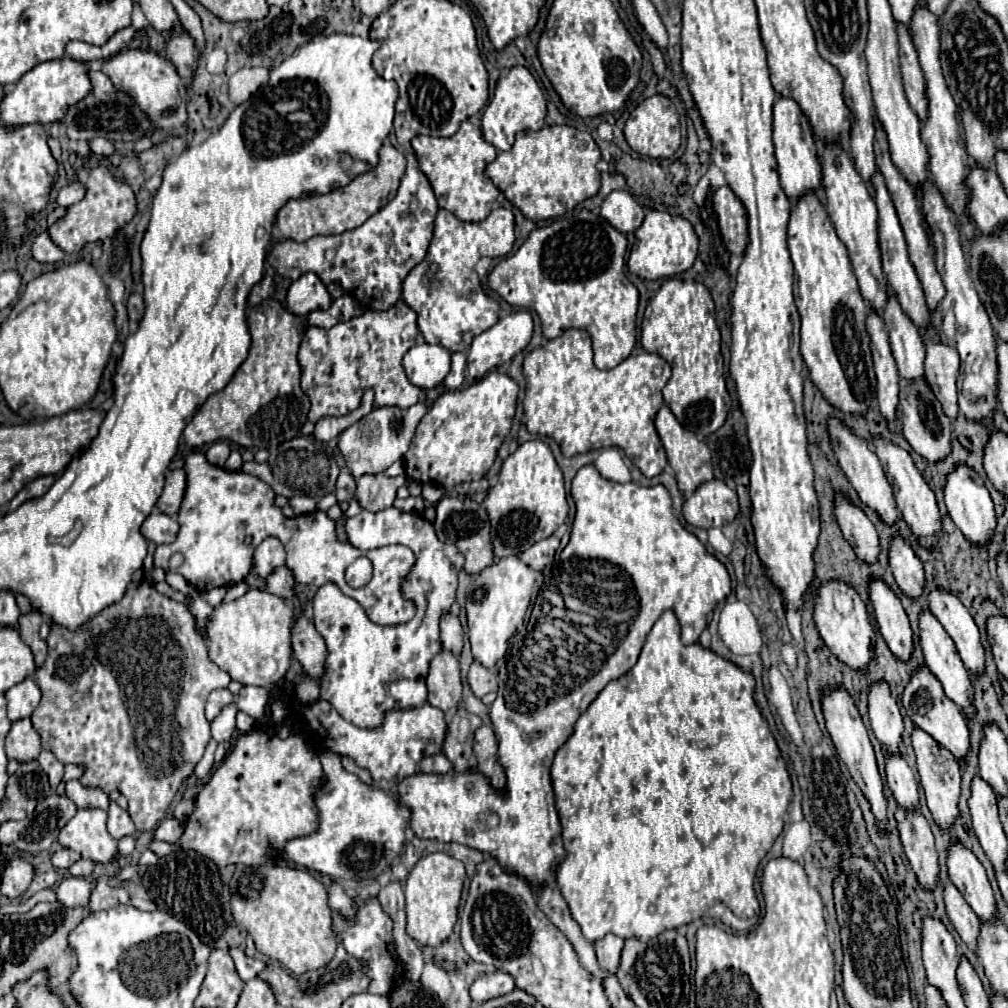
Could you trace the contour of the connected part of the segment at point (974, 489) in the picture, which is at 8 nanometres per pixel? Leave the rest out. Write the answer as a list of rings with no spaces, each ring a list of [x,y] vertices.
[[[964,462],[956,464],[954,470],[946,476],[946,484],[944,484],[944,502],[948,508],[950,518],[954,520],[954,524],[964,532],[964,536],[972,542],[972,544],[986,544],[990,540],[990,534],[996,526],[996,514],[994,514],[994,504],[990,498],[990,492],[984,486],[984,480]]]

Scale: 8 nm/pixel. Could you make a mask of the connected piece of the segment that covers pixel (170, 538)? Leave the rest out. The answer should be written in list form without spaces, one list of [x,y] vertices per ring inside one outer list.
[[[152,512],[142,524],[142,536],[156,544],[170,544],[174,542],[176,534],[178,534],[176,518],[162,512]]]

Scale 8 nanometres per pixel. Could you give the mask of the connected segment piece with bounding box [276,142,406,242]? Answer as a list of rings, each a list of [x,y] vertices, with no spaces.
[[[386,142],[380,148],[380,162],[376,168],[356,176],[350,184],[342,188],[334,188],[328,194],[288,200],[278,210],[276,224],[284,234],[284,238],[290,238],[296,242],[304,242],[306,238],[312,238],[318,234],[340,234],[344,230],[352,230],[364,224],[372,214],[376,214],[388,200],[396,196],[400,178],[404,176],[404,168],[406,168],[404,154],[398,152],[390,142]]]

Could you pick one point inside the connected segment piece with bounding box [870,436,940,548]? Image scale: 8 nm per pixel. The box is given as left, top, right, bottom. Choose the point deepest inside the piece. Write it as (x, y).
(915, 500)

